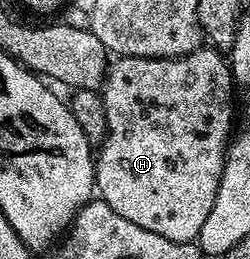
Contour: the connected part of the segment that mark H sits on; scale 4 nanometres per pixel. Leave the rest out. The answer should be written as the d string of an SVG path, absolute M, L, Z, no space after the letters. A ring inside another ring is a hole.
M200 47L183 57L112 60L101 86L107 137L98 146L95 157L95 188L101 200L109 203L121 219L129 219L129 223L137 223L137 227L145 227L145 231L153 231L161 239L194 242L209 211L213 211L223 158L233 133L231 89L233 78L228 58L215 47Z

